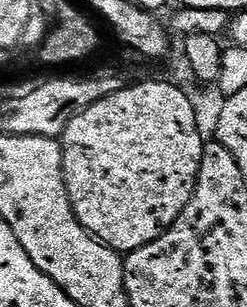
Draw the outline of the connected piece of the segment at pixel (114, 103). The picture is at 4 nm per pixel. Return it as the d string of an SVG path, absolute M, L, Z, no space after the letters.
M160 78L159 80L148 80L145 84L129 83L122 90L118 90L118 94L110 94L106 98L102 98L102 102L94 102L94 106L82 110L78 114L78 118L74 118L74 122L70 122L70 126L66 126L62 137L64 185L68 191L68 197L78 222L90 235L95 236L97 240L108 244L121 254L133 252L150 242L154 242L179 218L186 206L186 202L190 202L190 198L194 194L194 186L196 185L198 170L202 162L202 150L206 141L199 137L198 125L195 122L194 106L190 104L188 92L185 89L182 90L182 87L177 86L175 83L171 88L167 88L167 82L167 79Z

